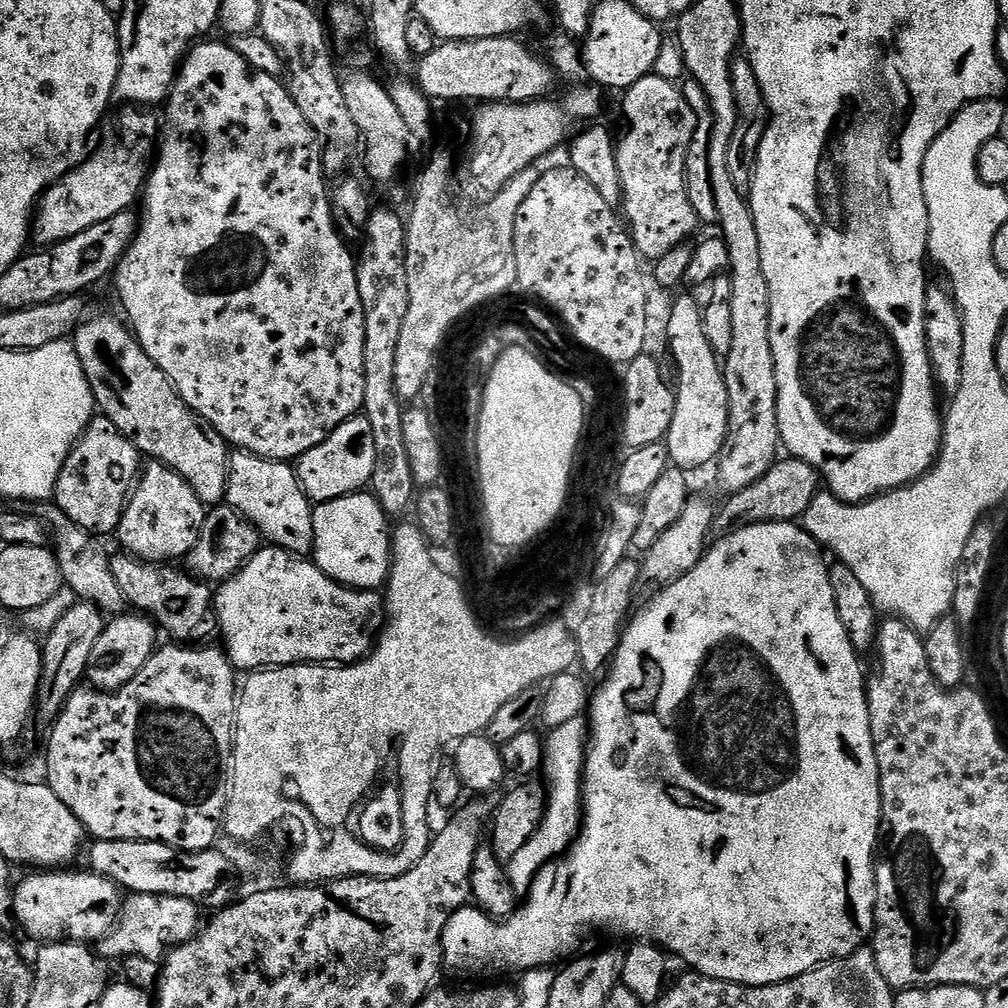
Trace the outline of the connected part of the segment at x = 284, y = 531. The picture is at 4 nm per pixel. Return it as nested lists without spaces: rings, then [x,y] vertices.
[[[236,450],[228,462],[226,504],[257,529],[269,545],[284,548],[295,556],[311,557],[314,546],[314,507],[302,490],[296,469],[283,460],[267,460],[252,452]]]

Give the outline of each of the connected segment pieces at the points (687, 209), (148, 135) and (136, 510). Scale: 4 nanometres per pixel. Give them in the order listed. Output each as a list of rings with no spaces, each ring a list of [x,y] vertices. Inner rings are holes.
[[[659,74],[639,79],[634,86],[623,93],[623,96],[622,110],[628,129],[625,130],[621,140],[619,137],[616,144],[618,174],[624,191],[622,216],[637,252],[645,261],[655,262],[680,244],[688,244],[696,228],[698,229],[694,206],[690,206],[688,193],[690,181],[684,177],[684,171],[688,168],[688,147],[696,136],[698,117],[693,113],[683,91],[677,85],[675,87],[670,81],[660,77]]]
[[[124,106],[119,109],[116,121],[109,132],[97,130],[90,140],[94,147],[84,159],[67,172],[56,184],[51,185],[41,196],[34,213],[31,235],[37,245],[57,244],[114,214],[122,214],[133,207],[132,203],[141,199],[144,186],[158,155],[158,141],[162,136],[162,124],[155,111],[140,106]]]
[[[148,460],[128,497],[114,536],[120,539],[124,547],[121,549],[127,555],[147,560],[149,564],[180,562],[198,541],[205,513],[206,505],[177,472],[157,460]]]

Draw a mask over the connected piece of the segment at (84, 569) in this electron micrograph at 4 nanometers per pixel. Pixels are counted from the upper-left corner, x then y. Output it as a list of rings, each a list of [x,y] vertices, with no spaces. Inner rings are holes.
[[[55,502],[37,503],[34,514],[39,520],[43,520],[49,529],[54,530],[54,551],[58,558],[58,566],[62,570],[64,584],[68,589],[83,603],[94,605],[109,617],[115,618],[121,615],[126,608],[124,595],[122,590],[118,590],[114,576],[110,574],[110,552],[100,545],[103,544],[101,537],[88,532],[82,526],[73,524]]]

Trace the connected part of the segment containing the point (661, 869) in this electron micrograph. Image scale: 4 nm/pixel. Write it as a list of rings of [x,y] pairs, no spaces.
[[[778,522],[778,523],[777,523],[777,524],[745,524],[745,525],[743,525],[743,526],[740,526],[740,527],[737,527],[737,528],[736,528],[736,529],[735,529],[735,530],[733,530],[733,531],[731,531],[731,532],[729,532],[729,533],[727,533],[727,534],[724,534],[724,535],[721,535],[721,536],[720,536],[720,537],[719,537],[719,538],[716,538],[716,539],[713,539],[713,540],[712,540],[712,541],[711,541],[711,544],[710,544],[710,547],[709,547],[709,548],[708,548],[708,549],[707,549],[707,551],[705,551],[705,553],[704,553],[704,556],[703,556],[703,558],[701,558],[701,560],[700,560],[700,561],[699,561],[699,562],[698,562],[698,566],[694,566],[694,570],[690,570],[690,571],[689,571],[689,572],[688,572],[688,573],[687,573],[687,574],[686,574],[686,575],[685,575],[685,576],[683,576],[683,577],[682,577],[682,578],[678,578],[678,579],[677,579],[677,580],[675,580],[675,582],[673,582],[673,584],[666,584],[666,585],[663,585],[663,587],[661,587],[661,588],[660,588],[660,589],[659,589],[659,591],[657,591],[657,592],[660,592],[660,593],[658,593],[658,594],[657,594],[657,596],[656,596],[656,597],[654,597],[654,598],[653,598],[653,600],[652,600],[652,601],[650,601],[650,602],[649,602],[649,604],[648,604],[648,605],[646,605],[646,606],[645,606],[645,608],[644,608],[644,609],[642,609],[642,610],[641,610],[641,612],[640,612],[640,613],[638,613],[638,614],[637,614],[637,616],[636,616],[636,617],[634,617],[634,618],[633,618],[633,616],[632,616],[632,617],[631,617],[631,619],[629,619],[629,620],[628,620],[628,621],[627,621],[627,623],[625,623],[625,624],[624,624],[624,625],[623,625],[623,628],[622,628],[622,631],[621,631],[621,634],[620,634],[620,641],[619,641],[619,644],[618,644],[618,646],[617,646],[617,648],[616,648],[616,652],[615,652],[615,656],[614,656],[614,657],[612,657],[612,659],[611,659],[611,661],[610,661],[610,667],[609,667],[609,668],[608,668],[608,669],[607,669],[607,672],[606,672],[606,675],[605,675],[605,676],[604,676],[604,677],[603,677],[603,679],[601,679],[601,680],[600,680],[600,681],[602,681],[602,680],[604,680],[604,679],[605,679],[605,680],[604,680],[604,681],[602,681],[602,682],[601,682],[601,684],[600,684],[600,689],[598,689],[598,690],[597,690],[597,692],[596,692],[596,689],[595,689],[595,692],[594,692],[594,695],[593,695],[593,696],[592,696],[592,697],[591,697],[591,700],[590,700],[590,739],[589,739],[589,742],[588,742],[588,746],[587,746],[587,749],[586,749],[586,755],[585,755],[585,758],[584,758],[584,810],[583,810],[583,813],[582,813],[582,823],[581,823],[581,825],[580,825],[580,831],[579,831],[579,833],[578,833],[578,835],[577,835],[577,837],[576,837],[576,839],[575,839],[575,841],[574,841],[574,843],[573,843],[573,845],[572,845],[572,847],[571,847],[571,848],[569,848],[569,849],[568,849],[568,851],[567,851],[567,853],[566,853],[566,855],[565,855],[565,856],[564,856],[564,857],[563,857],[563,858],[557,858],[557,859],[554,859],[554,860],[550,860],[550,861],[548,861],[548,863],[547,863],[547,864],[545,864],[545,865],[544,865],[544,867],[543,867],[543,868],[541,868],[541,869],[540,869],[540,873],[539,873],[539,874],[538,874],[538,875],[537,875],[537,876],[535,876],[535,878],[533,878],[533,879],[532,879],[532,883],[531,883],[531,885],[530,885],[530,887],[529,887],[529,888],[528,888],[528,889],[527,889],[527,892],[528,892],[528,891],[529,891],[529,892],[528,892],[528,901],[526,901],[526,902],[525,902],[525,904],[524,904],[524,901],[523,901],[523,903],[521,903],[521,904],[520,904],[520,905],[519,905],[519,907],[517,907],[517,909],[516,909],[516,911],[515,911],[515,912],[513,912],[513,913],[512,913],[512,915],[511,915],[511,916],[509,916],[509,917],[507,917],[507,919],[504,919],[504,918],[493,918],[493,917],[491,917],[491,916],[489,916],[489,915],[488,915],[488,913],[487,913],[487,912],[481,912],[481,911],[480,911],[480,909],[479,909],[479,907],[476,907],[476,906],[465,906],[465,907],[463,907],[463,908],[459,908],[459,910],[458,910],[458,911],[456,911],[456,912],[454,912],[454,913],[452,913],[452,917],[450,917],[450,918],[449,918],[449,919],[448,919],[448,921],[447,921],[447,922],[446,922],[446,926],[445,926],[445,927],[444,927],[444,936],[443,936],[443,937],[442,937],[442,939],[440,939],[440,948],[441,948],[441,950],[443,950],[443,951],[444,951],[444,962],[443,962],[443,967],[444,967],[444,968],[445,968],[445,969],[448,969],[448,968],[453,968],[453,970],[454,970],[454,971],[456,971],[456,972],[516,972],[516,973],[515,973],[515,974],[523,974],[523,973],[526,973],[526,972],[529,972],[529,971],[530,971],[530,970],[531,970],[531,968],[547,968],[547,967],[549,967],[549,966],[552,966],[552,965],[555,965],[555,963],[554,963],[554,962],[555,962],[555,960],[556,960],[556,959],[558,959],[558,958],[559,958],[559,956],[564,956],[564,957],[563,957],[563,958],[568,958],[568,957],[571,957],[571,956],[572,956],[572,955],[573,955],[573,953],[575,953],[575,952],[576,952],[576,951],[577,951],[577,949],[576,949],[576,950],[575,950],[575,948],[576,948],[576,947],[578,947],[578,946],[579,946],[579,944],[580,944],[580,936],[584,936],[584,935],[586,935],[586,934],[587,934],[587,932],[588,932],[588,928],[609,928],[609,930],[610,930],[610,931],[612,931],[612,932],[621,932],[621,934],[622,934],[622,935],[624,935],[624,936],[636,936],[636,937],[632,937],[632,938],[643,938],[643,939],[644,939],[644,940],[645,940],[645,941],[648,941],[648,942],[651,942],[651,943],[653,943],[653,944],[658,944],[658,945],[660,945],[660,947],[661,947],[661,948],[663,948],[663,949],[665,949],[665,950],[667,950],[667,951],[668,951],[668,952],[669,952],[669,953],[671,953],[671,955],[672,955],[672,956],[673,956],[673,957],[675,957],[675,956],[674,956],[674,955],[676,955],[676,956],[681,956],[681,958],[682,958],[682,959],[684,959],[684,960],[685,960],[685,962],[686,962],[686,963],[688,963],[688,964],[689,964],[689,965],[688,965],[688,966],[687,966],[687,967],[688,967],[688,968],[689,968],[689,969],[692,969],[692,970],[695,970],[695,971],[697,971],[697,972],[699,972],[699,973],[700,973],[700,975],[702,975],[702,976],[709,976],[709,977],[710,977],[710,978],[714,978],[714,979],[715,979],[715,980],[725,980],[725,981],[726,981],[726,982],[734,982],[734,983],[735,983],[735,984],[749,984],[749,985],[750,985],[750,986],[751,986],[751,987],[752,987],[752,988],[761,988],[761,987],[762,987],[762,986],[766,986],[766,985],[767,985],[767,984],[780,984],[780,983],[781,983],[781,982],[783,982],[783,981],[784,981],[784,980],[793,980],[793,979],[794,979],[794,977],[796,977],[796,976],[801,976],[801,975],[802,975],[802,974],[806,974],[806,973],[807,973],[807,972],[808,972],[808,971],[810,971],[810,969],[812,969],[812,968],[818,968],[818,967],[820,967],[820,965],[822,965],[822,964],[829,964],[829,963],[830,963],[830,961],[831,961],[831,960],[841,960],[841,959],[842,959],[842,958],[846,958],[846,957],[847,957],[847,956],[849,956],[849,955],[850,955],[850,954],[854,954],[854,953],[855,953],[855,952],[856,952],[856,951],[858,951],[858,949],[860,949],[860,948],[862,948],[862,947],[865,947],[865,945],[867,945],[867,944],[868,944],[868,943],[869,943],[869,940],[870,940],[870,937],[871,937],[871,935],[872,935],[872,929],[873,929],[873,928],[875,928],[875,927],[876,927],[876,869],[875,869],[875,867],[874,867],[874,857],[875,857],[875,856],[876,856],[876,855],[877,855],[877,852],[878,852],[878,841],[879,841],[879,840],[880,840],[880,771],[879,771],[879,770],[878,770],[878,758],[877,758],[877,757],[876,757],[876,755],[875,755],[875,754],[874,754],[874,738],[873,738],[873,737],[872,737],[872,731],[871,731],[871,730],[870,730],[870,714],[869,714],[869,713],[868,713],[868,693],[867,693],[867,691],[866,691],[866,672],[863,672],[863,670],[862,670],[862,669],[860,669],[860,660],[861,660],[861,657],[860,657],[860,656],[859,656],[859,655],[858,655],[858,653],[857,653],[857,650],[856,650],[856,647],[854,647],[854,645],[853,645],[853,644],[852,644],[852,643],[851,643],[851,642],[850,642],[850,638],[849,638],[849,637],[848,637],[848,635],[847,635],[847,634],[846,634],[846,626],[842,626],[842,618],[838,618],[838,606],[834,606],[834,590],[830,590],[830,574],[829,574],[829,573],[828,573],[828,570],[829,570],[829,567],[830,567],[830,564],[829,564],[829,561],[827,561],[827,562],[826,562],[826,561],[824,561],[824,556],[823,556],[823,555],[824,555],[824,556],[825,556],[825,553],[824,553],[824,552],[823,552],[823,551],[822,551],[822,549],[821,549],[821,547],[820,547],[820,545],[819,545],[819,544],[817,544],[817,543],[816,543],[816,539],[814,539],[814,538],[813,538],[813,536],[812,536],[812,535],[810,535],[810,534],[809,534],[809,532],[806,532],[806,531],[804,531],[804,529],[803,529],[803,527],[801,527],[801,525],[800,525],[800,524],[799,524],[799,523],[796,523],[796,522]]]

